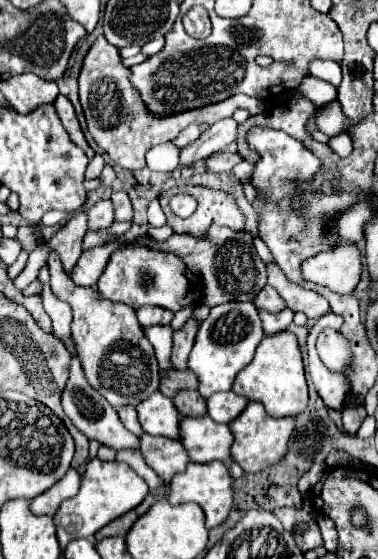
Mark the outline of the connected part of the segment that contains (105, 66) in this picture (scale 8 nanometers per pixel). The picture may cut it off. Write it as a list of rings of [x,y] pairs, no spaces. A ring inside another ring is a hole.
[[[99,36],[83,58],[83,66],[79,72],[79,98],[83,104],[85,118],[87,118],[87,128],[89,128],[91,136],[95,138],[95,142],[111,156],[111,160],[115,164],[119,164],[121,168],[131,168],[131,170],[143,168],[147,150],[151,150],[157,144],[175,140],[177,134],[189,124],[203,124],[203,122],[215,124],[221,118],[233,116],[233,112],[237,108],[245,108],[253,116],[267,110],[267,102],[261,104],[259,98],[235,94],[233,98],[227,98],[225,102],[217,102],[217,104],[197,108],[197,110],[187,110],[181,114],[157,118],[145,110],[137,90],[133,90],[133,86],[129,82],[129,68],[125,68],[121,64],[119,50],[113,44],[109,44],[105,40],[105,36]],[[113,118],[117,118],[117,120],[113,122]]]

